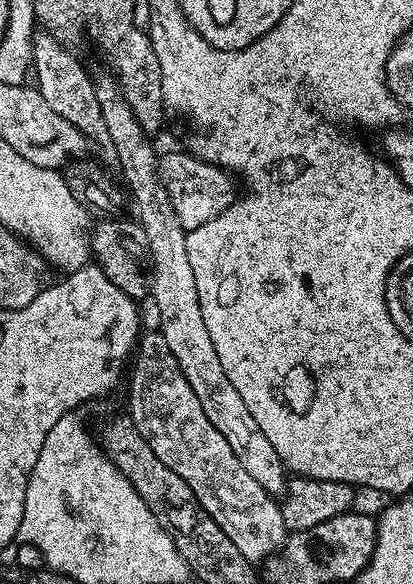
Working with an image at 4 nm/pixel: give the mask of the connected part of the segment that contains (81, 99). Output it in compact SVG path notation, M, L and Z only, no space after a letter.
M34 31L33 51L35 53L35 86L43 99L51 105L62 118L67 118L75 130L85 135L86 141L98 144L105 151L104 159L111 162L117 160L117 150L111 142L111 134L107 132L107 122L103 122L103 110L99 110L99 98L94 77L89 77L81 60L69 48L61 45L62 41L52 32Z

